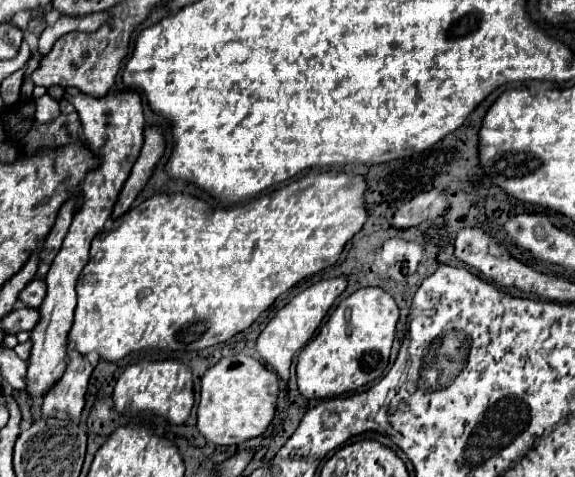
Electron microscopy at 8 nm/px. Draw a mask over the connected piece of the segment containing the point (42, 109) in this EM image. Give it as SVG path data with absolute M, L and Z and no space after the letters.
M49 94L35 98L33 104L35 104L35 120L37 122L51 122L53 118L59 116L59 104Z

